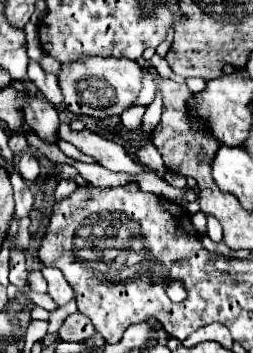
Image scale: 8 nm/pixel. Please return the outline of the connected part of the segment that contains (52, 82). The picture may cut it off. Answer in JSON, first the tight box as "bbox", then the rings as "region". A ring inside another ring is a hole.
{"bbox":[27,60,63,106],"region":[[[29,60],[29,70],[27,70],[27,78],[45,94],[45,98],[49,102],[53,102],[55,106],[63,102],[63,94],[59,88],[59,80],[55,74],[45,72],[35,60]]]}

